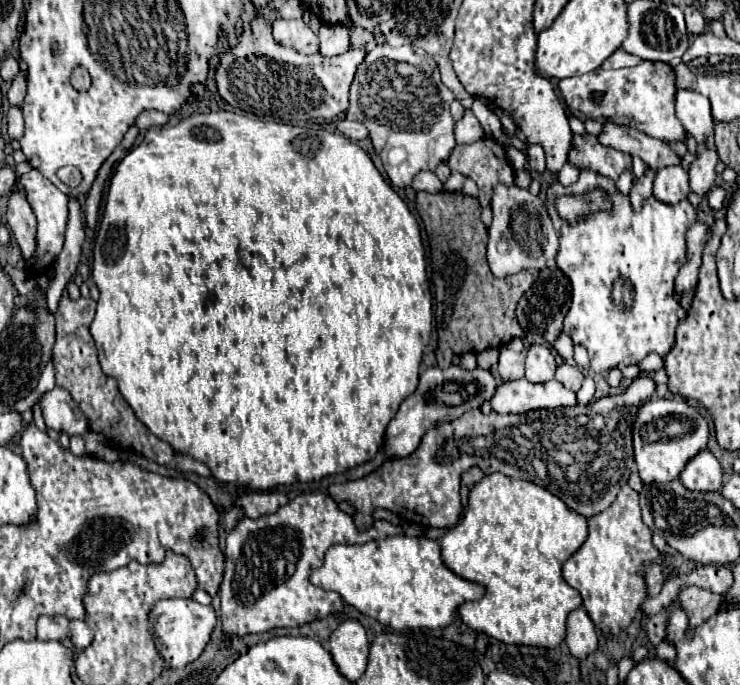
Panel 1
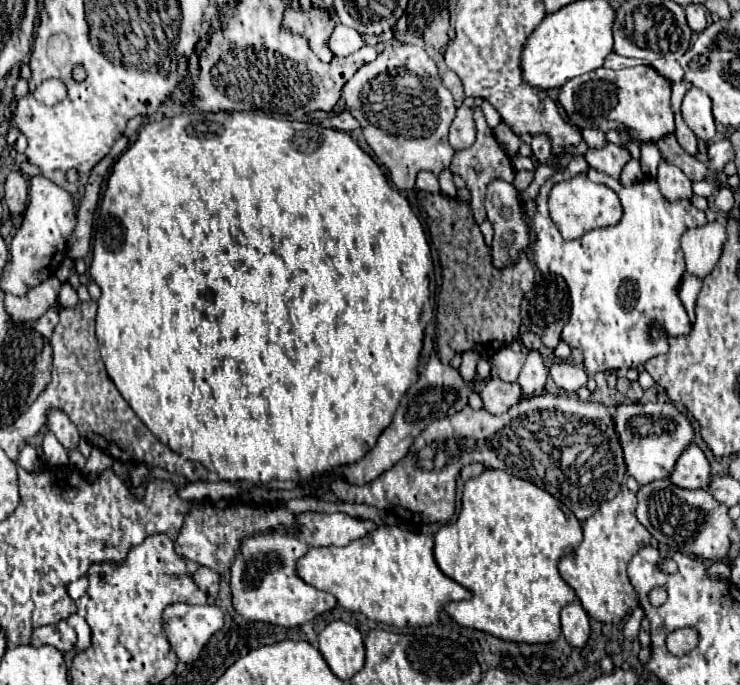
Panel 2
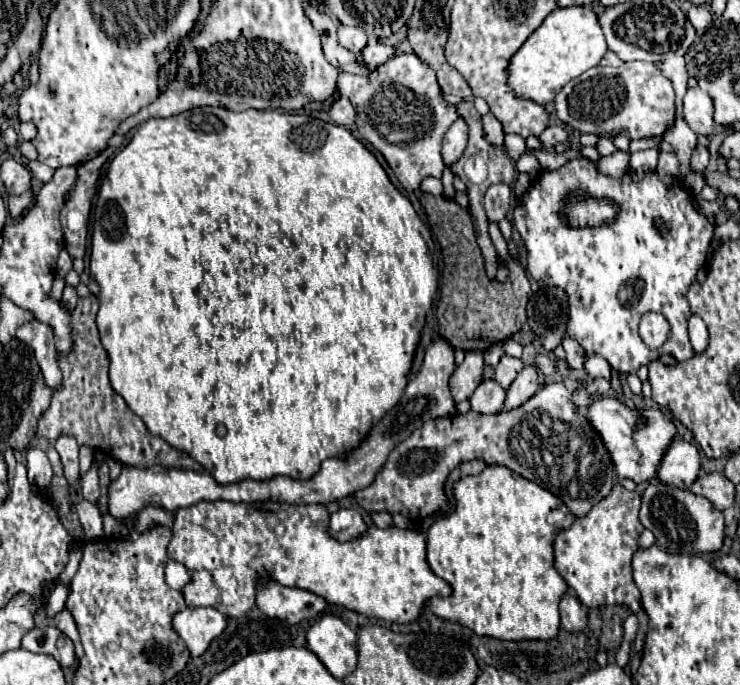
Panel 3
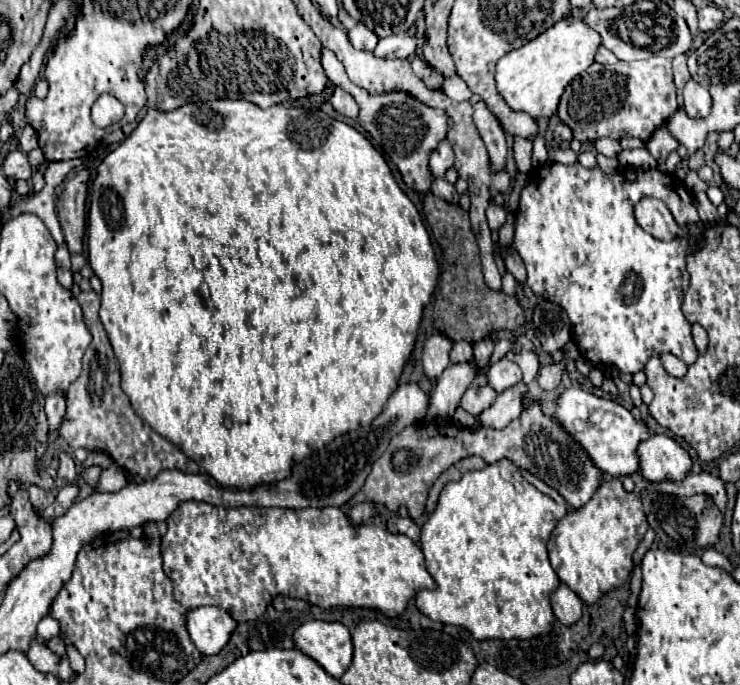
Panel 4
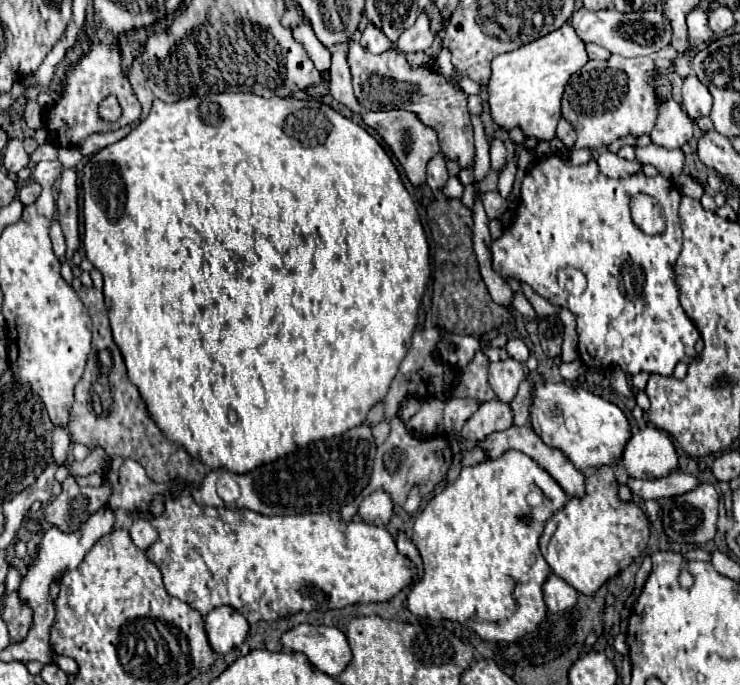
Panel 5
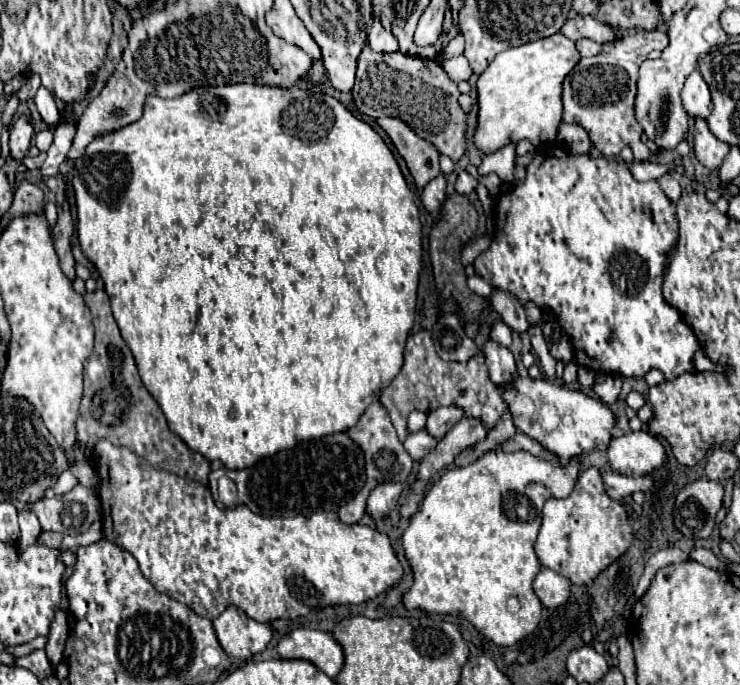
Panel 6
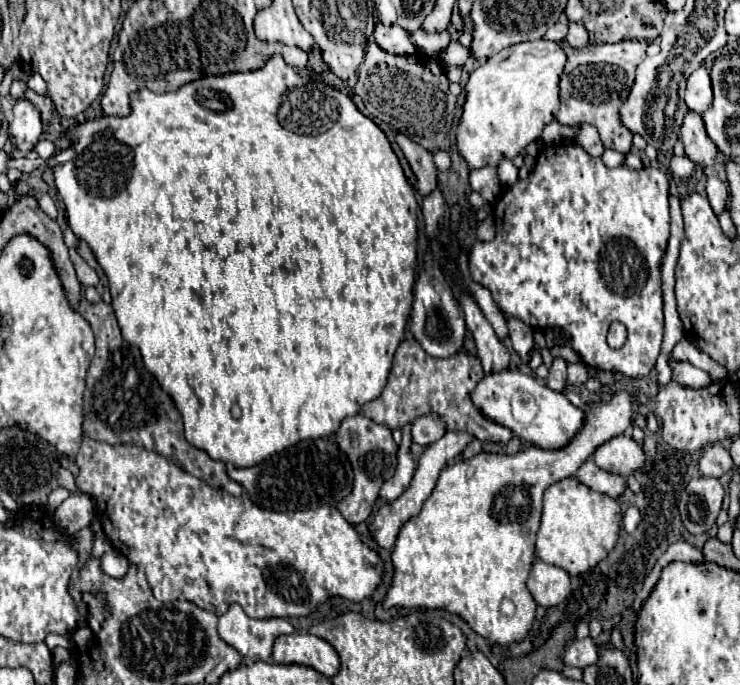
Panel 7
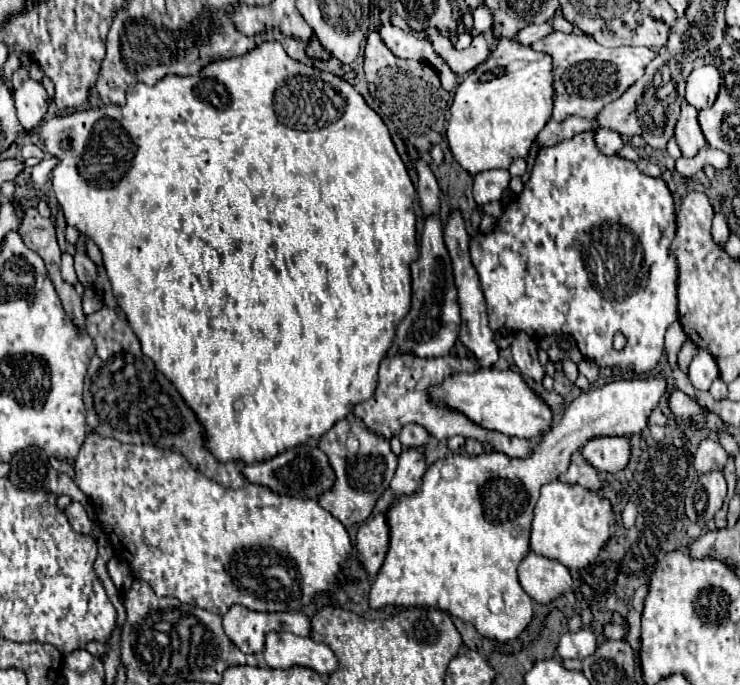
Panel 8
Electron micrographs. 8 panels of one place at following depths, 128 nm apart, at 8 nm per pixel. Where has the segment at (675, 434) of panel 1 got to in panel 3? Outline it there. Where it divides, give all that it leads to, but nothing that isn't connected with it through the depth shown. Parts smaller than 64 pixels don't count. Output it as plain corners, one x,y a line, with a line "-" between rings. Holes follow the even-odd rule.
592,398
586,418
590,426
600,434
616,474
620,478
630,478
636,484
646,482
656,474
660,456
664,454
664,448
668,448
670,440
676,434
674,424
666,414
662,414
662,410
658,408
650,408
644,412
630,410
616,398

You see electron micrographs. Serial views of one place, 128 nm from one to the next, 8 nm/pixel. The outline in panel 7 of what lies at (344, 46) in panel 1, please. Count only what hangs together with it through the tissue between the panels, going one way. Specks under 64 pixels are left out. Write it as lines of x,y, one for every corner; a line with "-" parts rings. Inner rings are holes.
376,24
374,40
376,40
376,44
380,44
380,48
384,48
390,54
400,54
400,56
416,54
416,46
410,42
406,30
400,26

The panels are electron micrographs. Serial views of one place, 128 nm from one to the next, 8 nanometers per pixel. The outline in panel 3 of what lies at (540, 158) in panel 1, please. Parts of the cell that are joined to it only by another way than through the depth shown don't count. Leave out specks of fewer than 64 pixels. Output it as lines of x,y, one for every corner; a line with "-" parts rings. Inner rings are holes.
548,126
542,134
540,134
540,140
542,140
542,146
546,150
554,148
556,144
560,142
568,142
568,132
562,128
562,126

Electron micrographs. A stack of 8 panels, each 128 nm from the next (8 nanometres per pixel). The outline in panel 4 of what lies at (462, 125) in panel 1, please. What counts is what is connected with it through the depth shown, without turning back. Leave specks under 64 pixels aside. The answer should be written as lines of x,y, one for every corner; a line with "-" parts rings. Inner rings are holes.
442,140
436,148
436,152
432,152
430,156
430,172
434,178
444,178
446,170
454,164
454,156
452,156
452,146
448,144
448,140

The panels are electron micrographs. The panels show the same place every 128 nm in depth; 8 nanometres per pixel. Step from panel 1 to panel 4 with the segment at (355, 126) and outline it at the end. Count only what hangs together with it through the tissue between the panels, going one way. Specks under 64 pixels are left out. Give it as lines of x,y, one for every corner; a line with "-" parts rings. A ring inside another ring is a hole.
334,88
334,94
332,94
330,102
332,102
332,106
334,106
336,112
340,112
340,114
344,114
348,118
356,118
358,116
358,104
356,104
354,96
348,94
346,90

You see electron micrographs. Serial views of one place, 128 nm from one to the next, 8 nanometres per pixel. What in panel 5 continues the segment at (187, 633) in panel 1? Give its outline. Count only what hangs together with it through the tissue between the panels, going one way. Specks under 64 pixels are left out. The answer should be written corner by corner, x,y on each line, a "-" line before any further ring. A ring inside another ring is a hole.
230,606
214,608
204,618
204,626
206,626
208,642
216,654
228,654
234,648
242,646
250,632
248,620

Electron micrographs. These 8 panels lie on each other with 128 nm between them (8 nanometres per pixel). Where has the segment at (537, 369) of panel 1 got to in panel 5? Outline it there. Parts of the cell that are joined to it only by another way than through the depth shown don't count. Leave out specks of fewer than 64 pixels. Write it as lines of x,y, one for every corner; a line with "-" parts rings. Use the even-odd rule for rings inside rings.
490,400
488,404
482,404
478,412
470,416
470,420
462,428
462,438
480,442
488,434
506,430
512,426
512,410
508,404
500,400

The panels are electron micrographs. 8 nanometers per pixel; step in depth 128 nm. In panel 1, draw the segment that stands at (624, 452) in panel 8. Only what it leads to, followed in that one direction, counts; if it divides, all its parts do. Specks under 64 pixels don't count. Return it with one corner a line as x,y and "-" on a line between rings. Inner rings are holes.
700,450
694,458
688,460
684,470
680,472
680,482
688,490
718,492
722,484
720,462
708,450

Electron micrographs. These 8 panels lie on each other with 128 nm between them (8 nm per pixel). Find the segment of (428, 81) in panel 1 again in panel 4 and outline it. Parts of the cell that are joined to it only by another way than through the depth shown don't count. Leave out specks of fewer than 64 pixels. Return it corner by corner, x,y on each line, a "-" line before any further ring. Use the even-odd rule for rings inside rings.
328,48
320,50
320,64
322,64
326,76
330,78
330,82
344,88
346,92
350,92
356,98
356,102
360,106
360,114
358,114
360,126
392,158
392,162
398,166
400,174
402,174
406,186
414,188
416,192
428,192
430,184
434,182
434,176
428,172
428,156
446,138
446,130
448,130
448,118
444,116
444,112
424,106
424,104
412,100
412,96
404,96
404,92
390,92
388,96
368,96
368,92
364,92
362,88
356,88
356,84
352,84
348,80
344,66
336,58
336,54

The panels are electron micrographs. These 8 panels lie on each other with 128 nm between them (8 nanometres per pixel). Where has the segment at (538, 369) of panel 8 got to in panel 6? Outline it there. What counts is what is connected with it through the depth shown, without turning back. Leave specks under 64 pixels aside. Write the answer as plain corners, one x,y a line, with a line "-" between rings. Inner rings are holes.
494,288
492,294
492,308
500,314
500,318
510,326
510,330
522,334
528,330
528,320
524,314
524,308
520,306
520,302
514,296
508,296
500,290

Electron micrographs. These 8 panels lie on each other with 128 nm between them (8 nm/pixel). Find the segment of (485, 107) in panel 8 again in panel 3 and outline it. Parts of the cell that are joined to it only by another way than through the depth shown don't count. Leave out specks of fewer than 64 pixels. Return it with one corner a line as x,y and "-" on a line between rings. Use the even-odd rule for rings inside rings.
584,6
558,8
544,20
544,24
522,44
522,48
510,58
506,84
522,100
532,100
540,106
554,102
556,94
576,76
596,66
606,54
604,32
598,26
596,14

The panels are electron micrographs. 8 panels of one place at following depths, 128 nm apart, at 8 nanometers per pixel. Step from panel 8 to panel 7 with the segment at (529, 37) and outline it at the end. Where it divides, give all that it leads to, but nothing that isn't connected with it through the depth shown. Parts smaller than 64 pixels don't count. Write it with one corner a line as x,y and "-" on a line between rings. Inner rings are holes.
556,22
554,26
550,26
548,30
546,30
546,34
544,34
544,40
562,40
562,38
566,38
566,24
562,24
562,22

